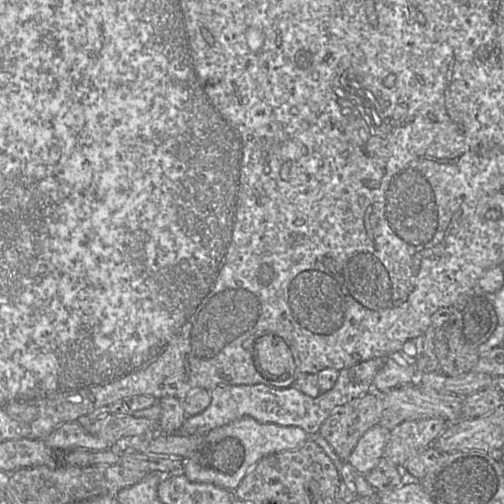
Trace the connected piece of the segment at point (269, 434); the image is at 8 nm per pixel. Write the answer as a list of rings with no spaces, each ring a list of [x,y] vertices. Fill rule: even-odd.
[[[244,416],[208,432],[199,447],[189,456],[182,458],[182,473],[192,482],[211,483],[233,492],[249,469],[262,458],[282,451],[295,450],[305,444],[309,436],[297,426],[260,423],[250,416]]]

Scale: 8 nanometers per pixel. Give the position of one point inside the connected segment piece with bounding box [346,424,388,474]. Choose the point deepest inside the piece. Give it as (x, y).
(366, 454)

